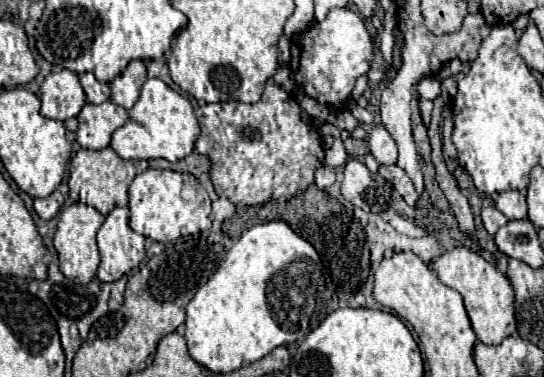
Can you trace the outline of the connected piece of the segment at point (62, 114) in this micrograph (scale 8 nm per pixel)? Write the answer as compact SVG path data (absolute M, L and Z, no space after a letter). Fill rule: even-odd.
M71 70L51 72L39 90L41 114L53 120L67 120L81 112L85 106L85 92L79 84L79 78Z

